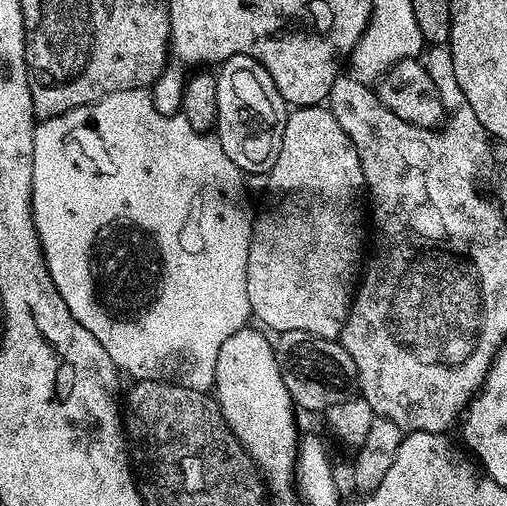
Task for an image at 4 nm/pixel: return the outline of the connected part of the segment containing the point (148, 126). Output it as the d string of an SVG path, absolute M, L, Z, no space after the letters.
M137 88L136 90L124 90L123 92L113 92L108 94L102 100L97 100L95 104L85 104L83 108L77 108L71 112L65 112L59 116L53 116L47 120L35 123L34 125L34 157L32 158L32 214L34 215L34 225L38 231L40 238L40 246L42 253L46 259L46 269L54 283L54 289L60 294L60 298L68 306L68 310L72 314L72 318L76 322L80 322L80 326L84 326L84 330L88 330L88 334L96 334L96 342L100 342L100 346L104 346L104 350L108 350L108 358L112 358L112 362L123 373L126 372L135 381L139 380L157 380L165 377L166 366L170 366L177 359L182 361L181 383L199 390L210 390L214 386L214 371L216 370L216 354L220 354L220 346L224 346L224 342L228 339L228 334L236 334L236 330L247 327L248 321L251 319L250 303L248 302L248 246L252 238L252 211L246 205L248 201L248 193L243 188L243 172L236 166L236 162L232 162L232 158L228 158L228 154L224 154L221 142L218 141L217 135L197 132L192 129L187 120L179 115L165 116L160 114L154 107L154 97L147 89Z

